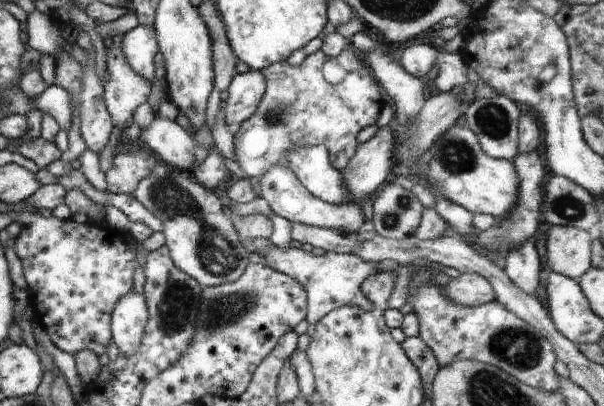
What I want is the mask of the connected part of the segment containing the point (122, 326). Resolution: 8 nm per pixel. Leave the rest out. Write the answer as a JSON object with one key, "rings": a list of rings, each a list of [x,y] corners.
{"rings":[[[138,293],[122,297],[112,316],[112,341],[120,353],[135,355],[143,342],[149,320],[148,303]]]}

